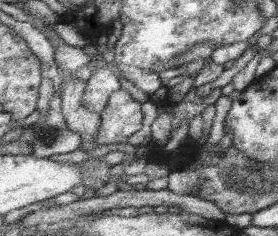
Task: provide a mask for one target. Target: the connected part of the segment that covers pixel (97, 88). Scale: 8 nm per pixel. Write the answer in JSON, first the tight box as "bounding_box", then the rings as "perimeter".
{"bounding_box":[80,67,122,114],"perimeter":[[[106,67],[95,69],[92,77],[86,83],[84,94],[80,99],[81,105],[87,111],[99,114],[103,113],[110,95],[122,87],[117,75]]]}

